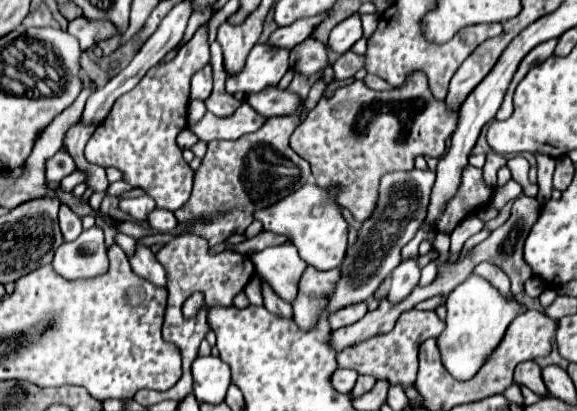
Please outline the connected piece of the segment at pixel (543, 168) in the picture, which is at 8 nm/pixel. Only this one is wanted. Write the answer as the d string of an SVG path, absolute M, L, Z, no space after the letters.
M535 156L537 160L537 184L539 184L539 194L537 200L543 204L551 198L551 176L553 176L553 168L555 168L555 160L549 156Z

